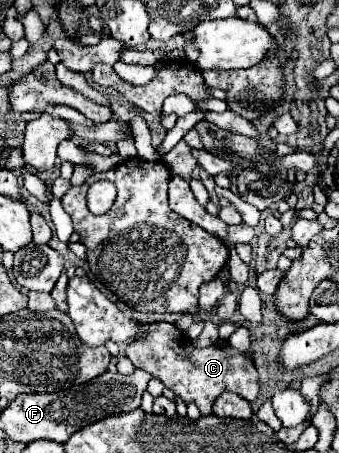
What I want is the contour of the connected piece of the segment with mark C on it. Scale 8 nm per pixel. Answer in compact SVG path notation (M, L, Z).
M149 322L143 326L145 336L127 346L125 356L133 362L135 368L149 372L153 378L161 380L165 388L173 390L185 404L195 402L203 416L209 416L213 410L215 398L223 392L237 394L247 402L253 402L259 394L259 378L255 364L239 354L235 348L195 348L185 334L169 322Z

